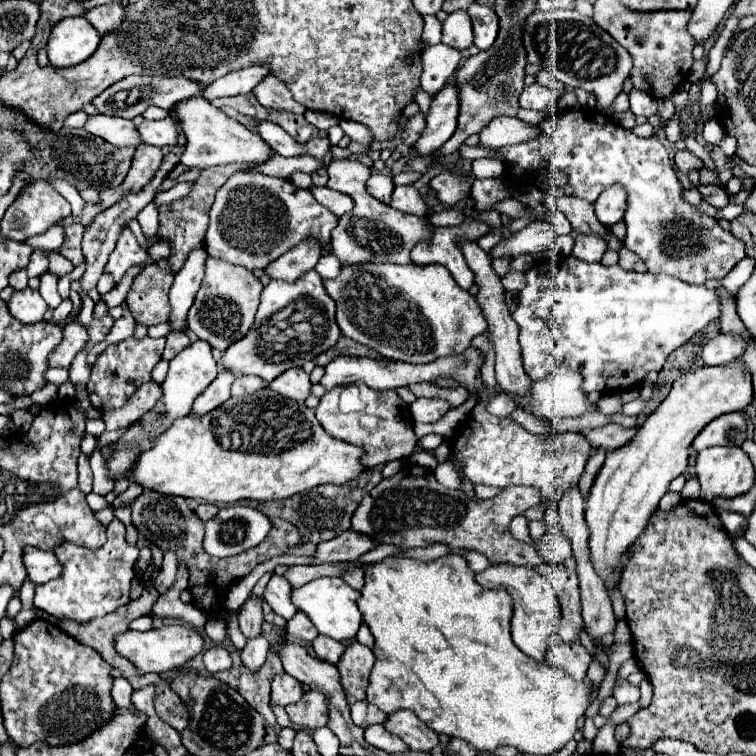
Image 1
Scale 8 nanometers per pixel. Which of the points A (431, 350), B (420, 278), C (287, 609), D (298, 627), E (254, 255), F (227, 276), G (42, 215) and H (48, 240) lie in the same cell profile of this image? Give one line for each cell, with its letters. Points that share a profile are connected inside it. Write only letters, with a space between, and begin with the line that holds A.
A B
C
D
E
F
G
H

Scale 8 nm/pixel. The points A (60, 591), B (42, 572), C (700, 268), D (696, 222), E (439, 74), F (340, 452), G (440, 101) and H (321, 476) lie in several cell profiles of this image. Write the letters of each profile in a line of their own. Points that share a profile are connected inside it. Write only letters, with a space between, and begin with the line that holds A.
A
B
C D
E
F H
G

